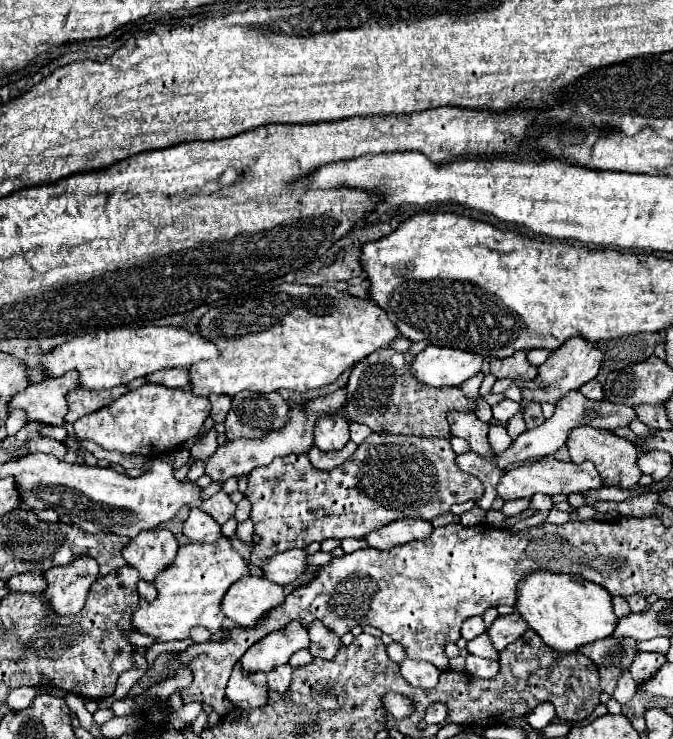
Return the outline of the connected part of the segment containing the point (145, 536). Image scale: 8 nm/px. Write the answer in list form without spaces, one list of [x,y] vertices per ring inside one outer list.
[[[143,531],[137,539],[131,539],[125,547],[125,561],[135,567],[141,579],[153,583],[155,577],[165,571],[177,557],[179,543],[171,531]]]

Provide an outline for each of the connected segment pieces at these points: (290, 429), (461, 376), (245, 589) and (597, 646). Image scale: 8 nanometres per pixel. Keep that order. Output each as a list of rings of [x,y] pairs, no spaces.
[[[293,407],[289,413],[289,423],[281,431],[273,431],[271,435],[259,437],[259,439],[235,439],[235,441],[225,441],[223,445],[217,447],[217,451],[205,459],[205,473],[213,481],[225,481],[231,475],[241,477],[243,473],[251,473],[255,467],[265,467],[269,465],[275,457],[285,457],[293,453],[307,453],[313,447],[313,427],[317,415],[305,415],[303,407]]]
[[[429,345],[415,357],[413,371],[417,379],[431,387],[461,385],[481,371],[483,361],[485,357],[477,353]]]
[[[245,577],[233,583],[223,599],[225,615],[241,627],[255,627],[271,609],[281,607],[285,601],[283,585],[261,577]]]
[[[607,637],[597,643],[581,647],[581,653],[587,655],[597,665],[601,675],[601,691],[611,695],[617,687],[619,675],[631,669],[631,663],[639,653],[639,649],[635,639]]]

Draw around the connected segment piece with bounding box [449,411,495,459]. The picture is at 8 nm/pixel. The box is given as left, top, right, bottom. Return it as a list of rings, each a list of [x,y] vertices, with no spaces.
[[[451,411],[449,413],[449,425],[451,425],[451,433],[455,437],[461,437],[469,443],[471,451],[481,455],[481,457],[489,457],[493,459],[495,453],[487,441],[487,431],[489,431],[489,423],[479,421],[473,413],[459,413],[459,411]]]

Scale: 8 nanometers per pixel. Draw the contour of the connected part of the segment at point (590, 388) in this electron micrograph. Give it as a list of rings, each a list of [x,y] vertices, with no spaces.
[[[589,381],[589,383],[585,383],[583,387],[581,387],[581,393],[585,395],[585,397],[589,397],[589,399],[603,399],[603,387],[601,387],[601,383],[599,381]]]

